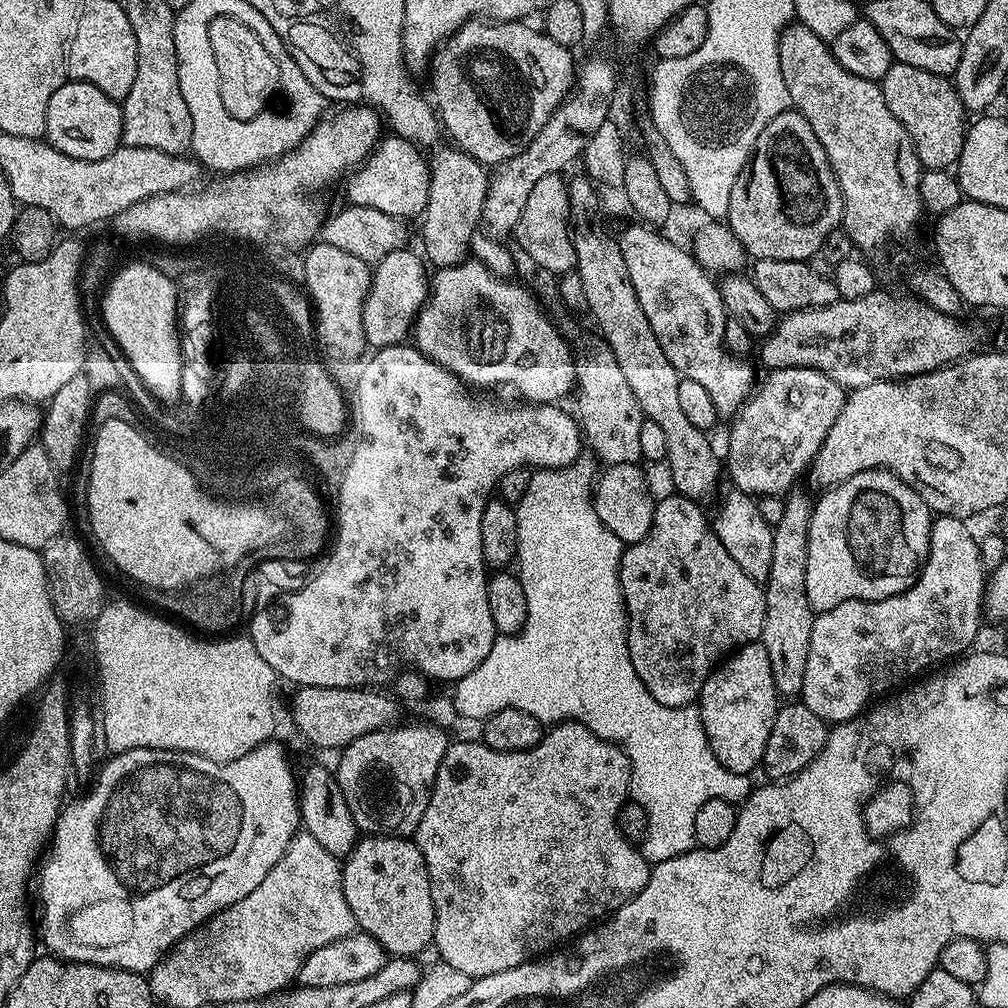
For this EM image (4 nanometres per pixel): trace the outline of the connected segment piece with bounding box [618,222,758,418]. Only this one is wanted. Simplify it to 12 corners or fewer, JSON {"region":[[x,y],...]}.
{"region":[[635,223],[618,239],[670,366],[735,417],[758,376],[724,345],[717,281]]}

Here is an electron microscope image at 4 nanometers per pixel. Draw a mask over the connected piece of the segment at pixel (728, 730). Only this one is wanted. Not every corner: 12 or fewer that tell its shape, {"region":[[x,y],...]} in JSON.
{"region":[[761,642],[735,649],[700,686],[714,758],[752,774],[778,693]]}

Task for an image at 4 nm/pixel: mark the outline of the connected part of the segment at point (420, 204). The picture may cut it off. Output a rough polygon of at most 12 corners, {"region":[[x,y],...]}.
{"region":[[388,134],[347,177],[347,203],[397,221],[430,198],[428,156]]}

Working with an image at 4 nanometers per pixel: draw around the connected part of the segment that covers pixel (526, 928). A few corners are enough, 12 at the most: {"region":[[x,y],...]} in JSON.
{"region":[[449,743],[414,839],[479,978],[644,889],[628,755]]}

